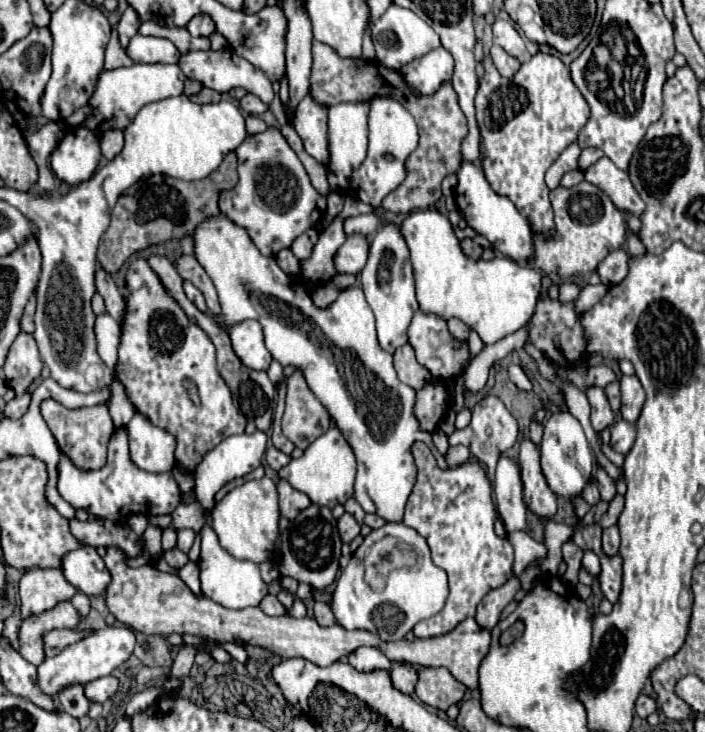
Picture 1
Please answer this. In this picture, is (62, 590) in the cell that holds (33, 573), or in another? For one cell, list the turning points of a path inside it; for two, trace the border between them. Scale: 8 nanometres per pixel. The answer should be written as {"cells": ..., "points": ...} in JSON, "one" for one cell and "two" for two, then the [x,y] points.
{"cells":"one","points":[[49,591]]}

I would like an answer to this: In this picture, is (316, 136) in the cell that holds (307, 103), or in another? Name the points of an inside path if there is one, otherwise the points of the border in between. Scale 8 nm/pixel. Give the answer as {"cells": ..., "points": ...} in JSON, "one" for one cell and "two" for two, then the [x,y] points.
{"cells":"one","points":[[309,121]]}

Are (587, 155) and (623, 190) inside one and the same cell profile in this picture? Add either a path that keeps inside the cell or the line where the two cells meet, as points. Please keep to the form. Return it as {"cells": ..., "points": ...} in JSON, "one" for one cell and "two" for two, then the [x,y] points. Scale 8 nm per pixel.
{"cells":"two","points":[[585,172],[590,166],[593,166],[596,162],[598,162],[598,160],[601,160],[603,157],[605,157]]}

